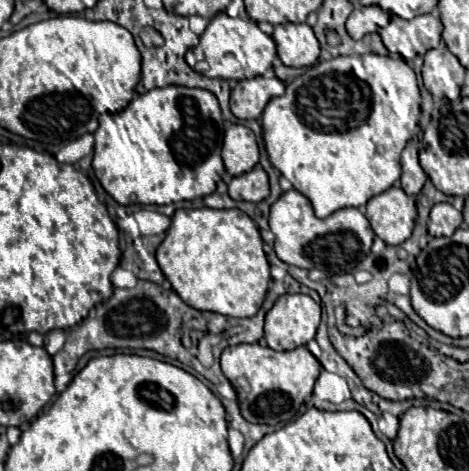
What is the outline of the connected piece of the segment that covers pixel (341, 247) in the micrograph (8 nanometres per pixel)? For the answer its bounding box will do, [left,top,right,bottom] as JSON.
[270,189,374,273]

